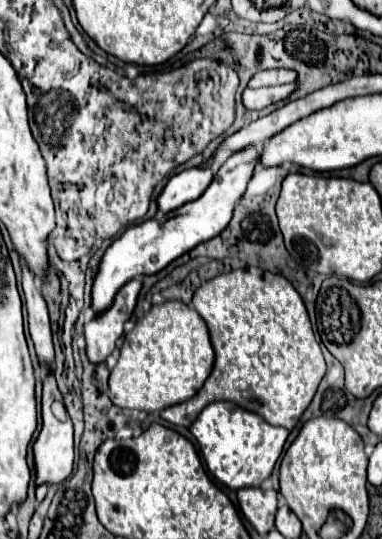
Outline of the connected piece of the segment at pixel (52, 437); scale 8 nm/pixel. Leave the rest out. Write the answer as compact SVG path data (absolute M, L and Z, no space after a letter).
M49 369L43 377L43 429L35 441L35 465L37 465L37 485L41 483L59 483L67 479L73 471L73 425L63 405L63 397L55 383L53 371Z

